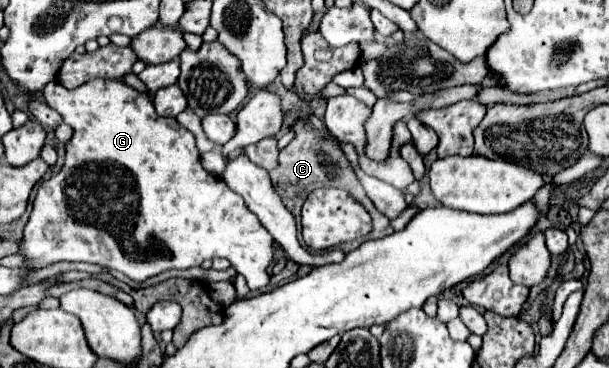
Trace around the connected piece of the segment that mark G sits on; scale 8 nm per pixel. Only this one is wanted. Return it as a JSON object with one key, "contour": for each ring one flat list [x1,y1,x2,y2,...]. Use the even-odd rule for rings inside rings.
{"contour":[[106,78,90,80,78,90,66,90,60,82,48,82,44,88,46,104,74,130,66,142,62,170,38,188,30,220,24,228,20,254,28,258,26,268,40,268,54,262,90,262,116,268,132,280,146,280,172,268,200,266,204,260,228,258,242,274,250,290,264,290,270,284,266,272,274,262,274,238,234,194,222,178,212,176,200,162,194,136,174,118,158,116,152,98,124,82],[152,248,162,248,162,254]]}

